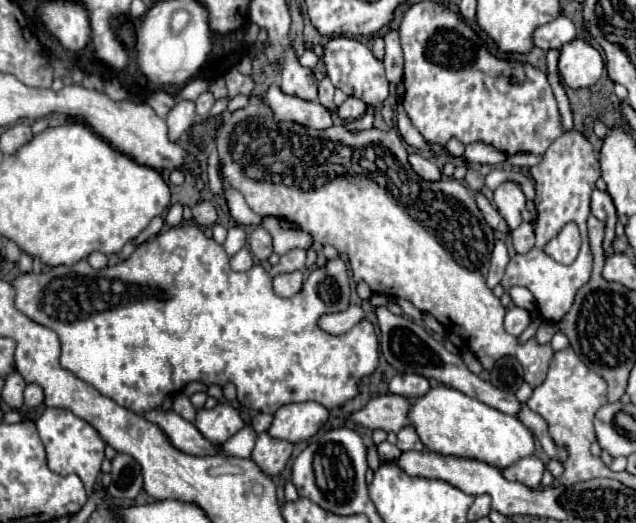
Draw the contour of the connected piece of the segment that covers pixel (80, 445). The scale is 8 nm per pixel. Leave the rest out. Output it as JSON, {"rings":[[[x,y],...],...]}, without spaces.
{"rings":[[[48,408],[38,420],[36,420],[36,428],[40,434],[40,440],[46,448],[46,460],[48,460],[48,468],[56,474],[78,474],[88,498],[94,491],[94,482],[100,474],[100,466],[104,460],[104,440],[100,438],[100,434],[82,418],[78,418],[72,410],[66,408]]]}

